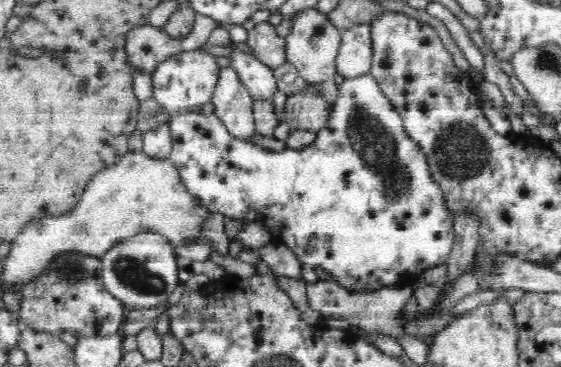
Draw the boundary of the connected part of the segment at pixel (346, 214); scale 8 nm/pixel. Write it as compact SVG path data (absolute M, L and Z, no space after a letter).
M368 72L365 75L344 79L339 84L339 95L334 103L334 110L330 113L330 120L325 124L326 128L317 134L317 140L308 148L302 150L285 150L274 152L260 148L250 141L241 140L228 133L224 123L215 115L212 102L186 112L171 116L169 125L171 127L172 148L169 160L178 168L182 184L186 185L188 191L199 199L199 203L209 212L220 213L224 217L232 217L242 221L265 223L266 229L272 232L298 257L304 279L316 280L315 269L320 268L329 280L342 285L346 291L354 294L370 293L381 291L382 288L398 284L398 287L410 287L418 281L419 276L434 266L445 264L450 256L455 238L454 218L451 218L450 211L447 211L447 203L444 200L443 188L434 182L430 168L427 165L427 157L423 149L415 144L407 136L403 128L402 117L394 110L386 96L382 94L377 80Z

